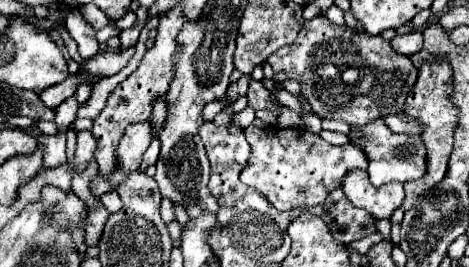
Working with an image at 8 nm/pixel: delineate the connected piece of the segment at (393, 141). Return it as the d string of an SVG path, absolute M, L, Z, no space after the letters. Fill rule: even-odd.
M374 121L372 125L366 125L366 127L354 127L348 137L352 143L358 143L368 153L368 159L370 159L368 175L372 185L376 187L390 181L398 181L398 183L416 181L426 173L426 147L420 135L406 135L406 133L398 135L398 133L392 133L384 121Z

